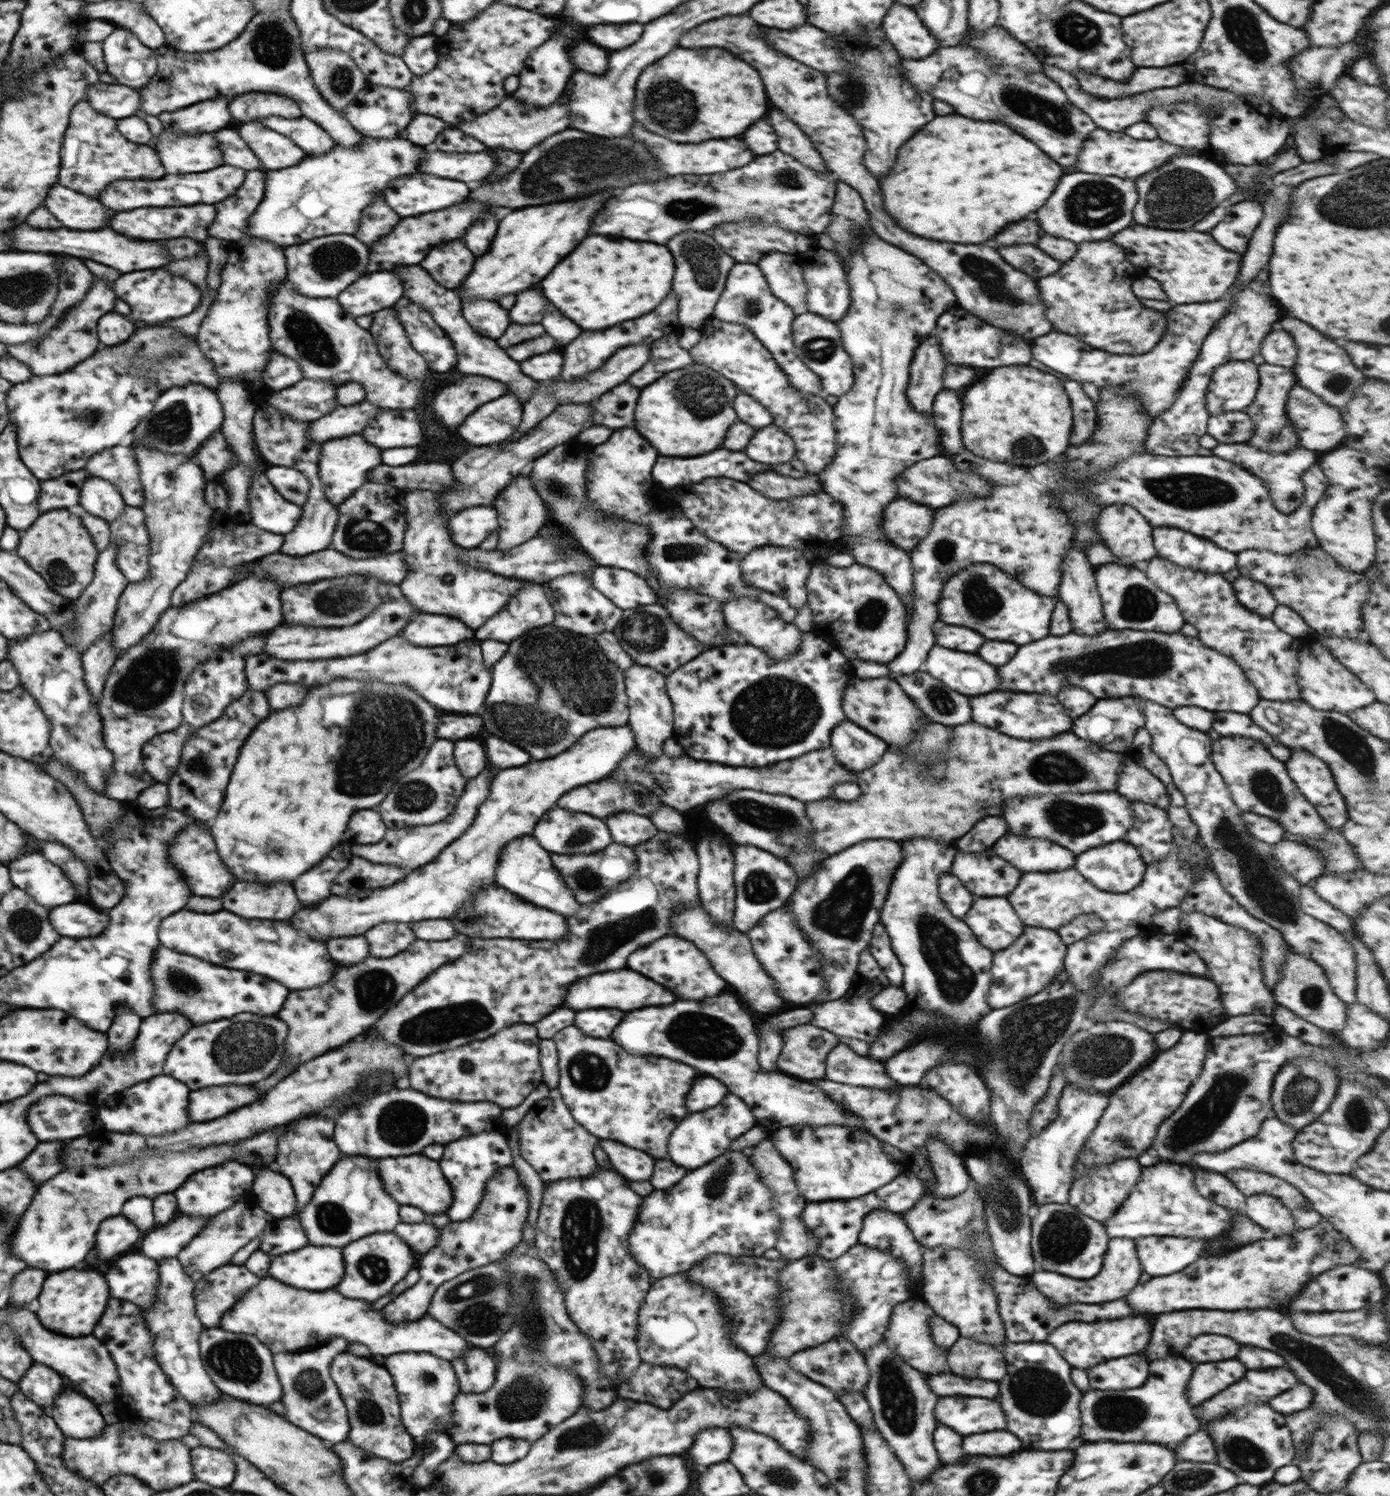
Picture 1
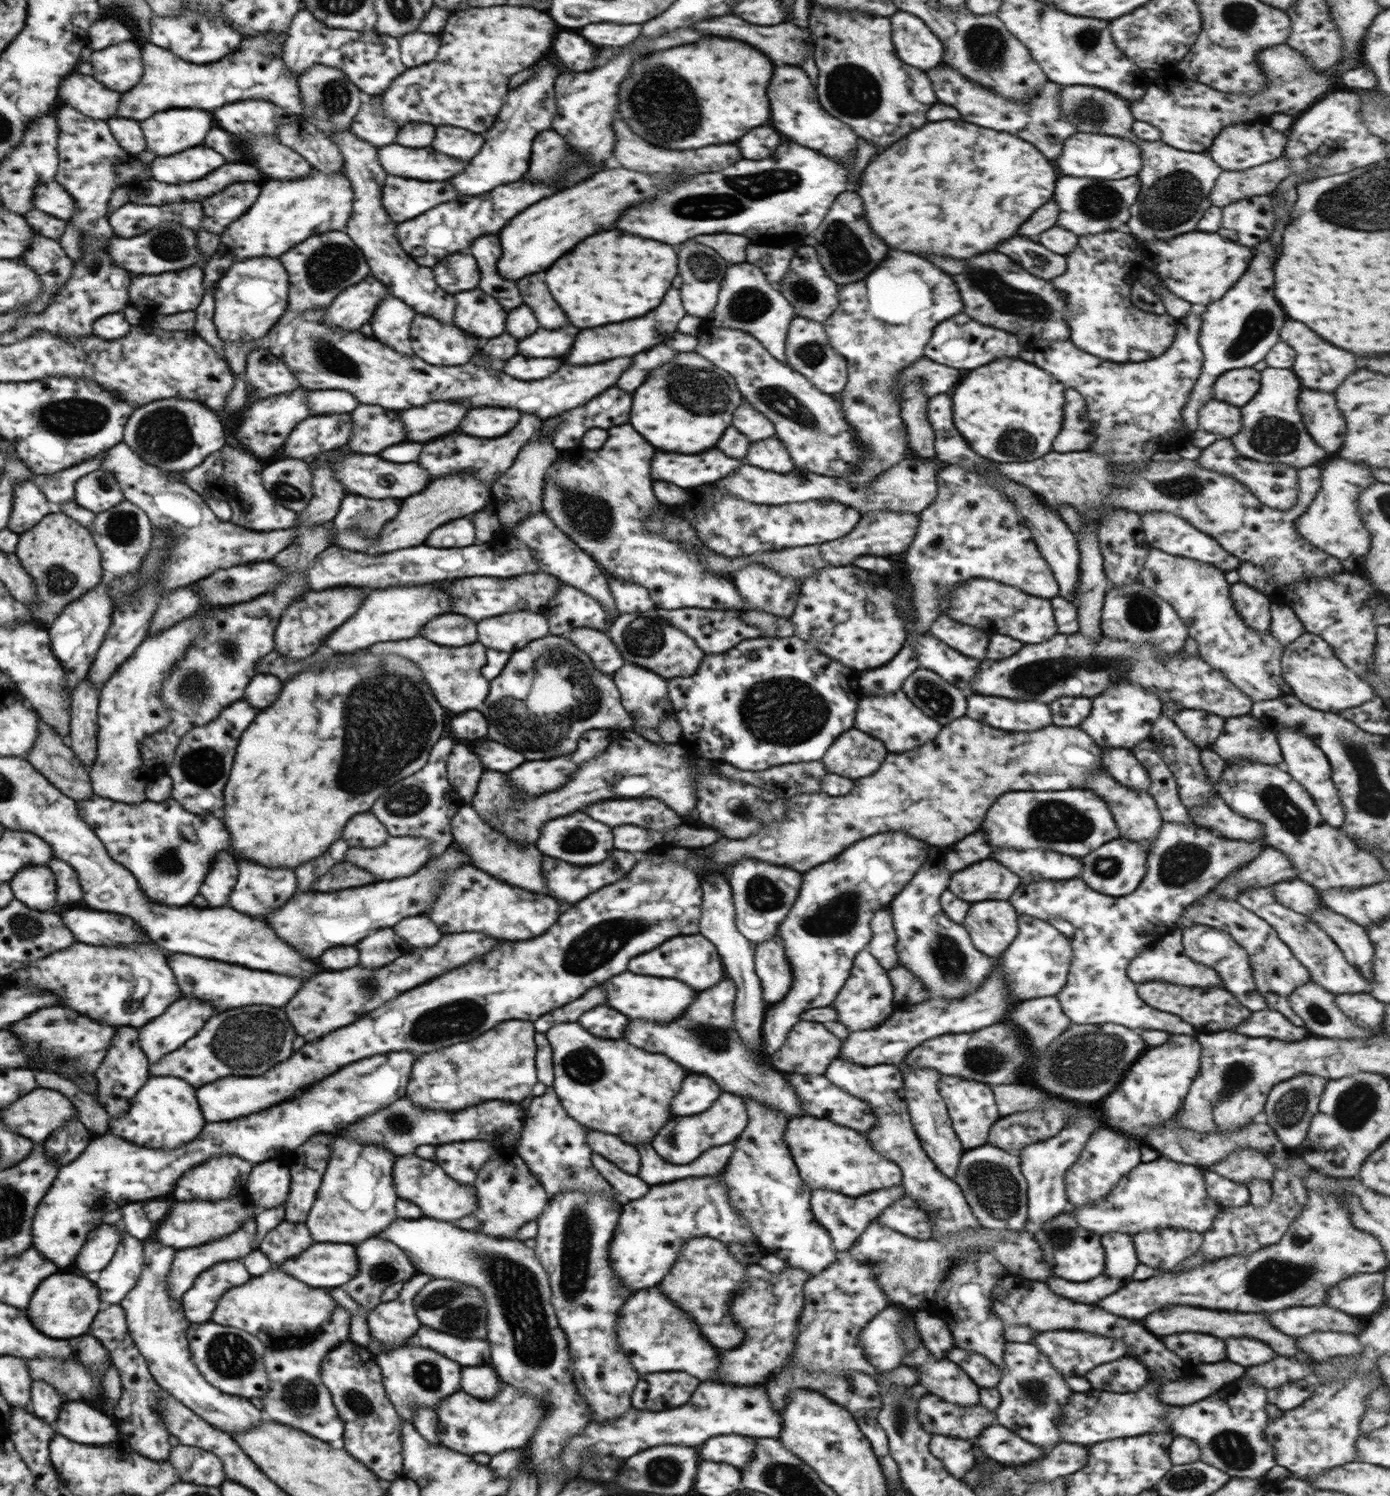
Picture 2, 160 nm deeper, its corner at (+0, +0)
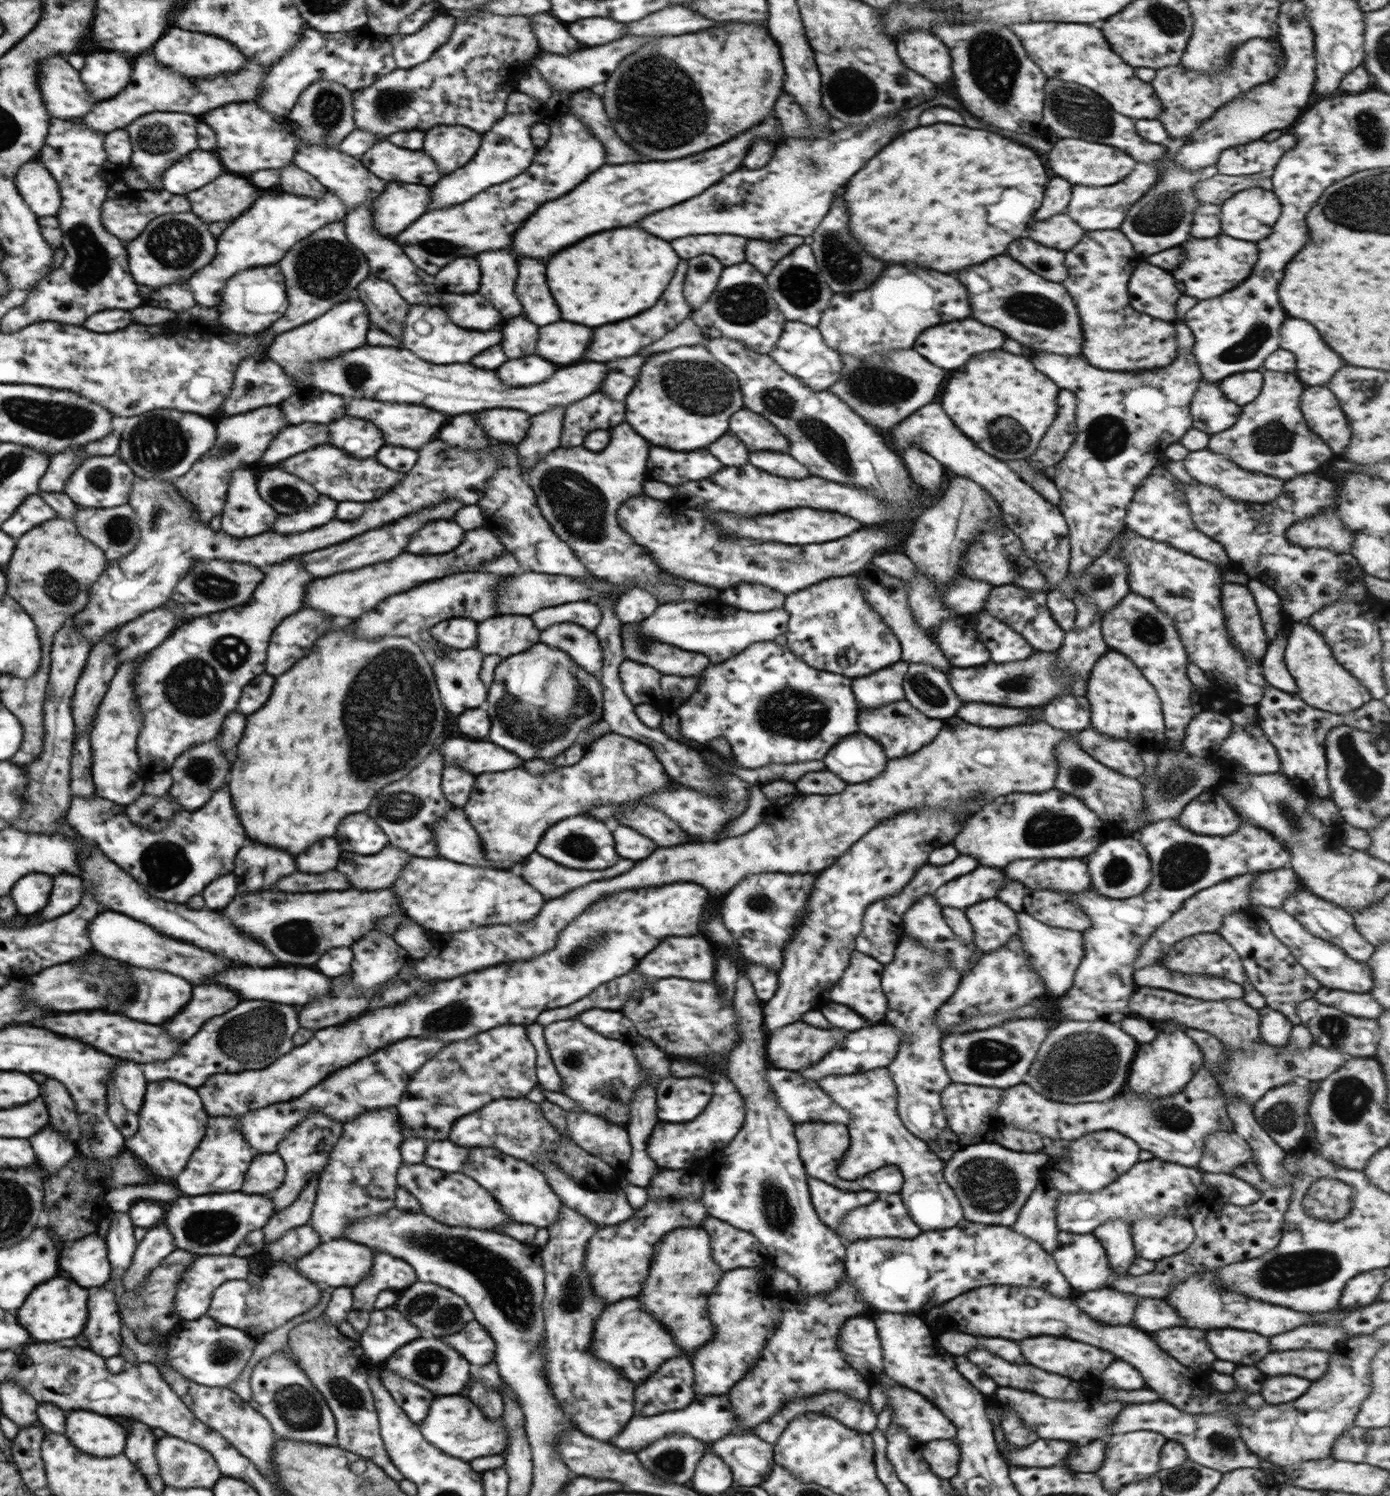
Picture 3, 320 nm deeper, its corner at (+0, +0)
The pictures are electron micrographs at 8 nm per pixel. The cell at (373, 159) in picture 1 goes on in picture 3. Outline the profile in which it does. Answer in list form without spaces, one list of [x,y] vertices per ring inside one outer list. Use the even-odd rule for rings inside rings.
[[[279,187],[263,191],[262,196],[217,237],[216,255],[212,262],[188,280],[195,300],[200,300],[200,306],[217,307],[229,278],[256,266],[276,264],[300,239],[314,234],[326,224],[344,221],[347,213],[348,209],[336,193],[328,190],[322,197],[314,198],[286,193]]]

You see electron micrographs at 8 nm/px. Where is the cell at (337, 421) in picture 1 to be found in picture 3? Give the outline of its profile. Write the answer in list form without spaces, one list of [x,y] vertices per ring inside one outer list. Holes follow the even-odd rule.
[[[308,423],[286,426],[286,430],[280,430],[275,438],[276,440],[272,440],[269,444],[268,452],[264,452],[259,458],[260,464],[274,466],[294,454],[326,444],[329,442],[329,432],[327,424]]]

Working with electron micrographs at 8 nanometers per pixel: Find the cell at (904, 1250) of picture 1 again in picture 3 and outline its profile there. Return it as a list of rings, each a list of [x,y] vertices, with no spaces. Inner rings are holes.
[[[964,1219],[954,1228],[924,1232],[910,1240],[900,1238],[857,1240],[847,1245],[845,1255],[845,1272],[874,1313],[924,1314],[931,1308],[956,1299],[966,1292],[994,1284],[1018,1288],[1044,1288],[1046,1292],[1052,1292],[1054,1296],[1060,1298],[1070,1296],[1070,1284],[1058,1270],[1051,1253],[1046,1254],[1035,1240],[1016,1233],[1016,1230],[1010,1227],[982,1225]]]

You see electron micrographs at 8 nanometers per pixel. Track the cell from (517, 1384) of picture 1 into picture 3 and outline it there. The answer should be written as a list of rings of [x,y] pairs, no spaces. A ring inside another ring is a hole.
[[[462,1393],[436,1396],[431,1402],[427,1417],[419,1424],[419,1429],[422,1437],[432,1446],[448,1456],[468,1463],[482,1456],[504,1454],[507,1445],[508,1427],[503,1421],[503,1416],[498,1420],[490,1420]]]

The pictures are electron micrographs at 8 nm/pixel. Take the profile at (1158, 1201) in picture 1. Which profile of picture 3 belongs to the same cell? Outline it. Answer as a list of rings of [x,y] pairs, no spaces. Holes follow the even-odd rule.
[[[1156,1158],[1139,1161],[1102,1191],[1063,1194],[1057,1200],[1056,1207],[1058,1231],[1072,1234],[1093,1233],[1100,1224],[1106,1224],[1108,1220],[1122,1220],[1130,1226],[1144,1218],[1170,1217],[1191,1221],[1199,1214],[1200,1209],[1211,1204],[1209,1187],[1204,1183],[1202,1175],[1203,1172],[1198,1168],[1183,1167],[1171,1161]]]

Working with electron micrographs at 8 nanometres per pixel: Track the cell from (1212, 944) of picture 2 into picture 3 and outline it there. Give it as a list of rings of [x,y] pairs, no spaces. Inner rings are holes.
[[[1206,932],[1183,938],[1180,942],[1177,942],[1168,952],[1167,956],[1164,957],[1163,964],[1165,964],[1165,967],[1169,968],[1169,970],[1181,972],[1182,974],[1202,974],[1231,980],[1244,989],[1242,1000],[1246,1002],[1246,1004],[1249,1004],[1255,1009],[1261,1009],[1267,1006],[1264,996],[1262,996],[1249,981],[1238,953],[1236,953],[1234,948],[1228,944],[1228,941],[1222,938],[1222,935],[1217,932]]]

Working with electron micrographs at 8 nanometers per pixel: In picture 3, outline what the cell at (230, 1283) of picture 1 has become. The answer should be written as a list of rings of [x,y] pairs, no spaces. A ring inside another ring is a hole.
[[[196,1255],[189,1267],[185,1268],[178,1281],[174,1308],[178,1316],[187,1321],[198,1320],[208,1314],[212,1294],[218,1286],[227,1280],[244,1280],[251,1272],[250,1262],[247,1257],[236,1255]]]

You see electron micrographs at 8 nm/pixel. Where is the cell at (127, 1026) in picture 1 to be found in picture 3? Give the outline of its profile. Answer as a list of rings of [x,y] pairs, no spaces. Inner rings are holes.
[[[120,1060],[117,1069],[111,1074],[109,1090],[107,1091],[107,1103],[110,1105],[109,1113],[120,1134],[126,1138],[132,1138],[139,1131],[139,1115],[142,1114],[143,1103],[146,1102],[144,1094],[147,1094],[147,1077],[142,1074],[140,1066],[130,1060]]]

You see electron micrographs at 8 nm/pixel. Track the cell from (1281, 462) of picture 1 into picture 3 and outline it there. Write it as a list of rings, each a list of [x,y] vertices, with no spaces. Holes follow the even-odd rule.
[[[1207,448],[1204,450],[1190,451],[1183,460],[1184,468],[1188,475],[1195,478],[1202,484],[1221,490],[1226,496],[1234,500],[1244,502],[1270,503],[1284,491],[1284,480],[1272,476],[1265,476],[1260,473],[1246,471],[1223,454],[1212,452]]]

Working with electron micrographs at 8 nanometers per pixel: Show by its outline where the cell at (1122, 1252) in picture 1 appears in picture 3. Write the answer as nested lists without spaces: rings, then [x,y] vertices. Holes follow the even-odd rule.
[[[1108,1220],[1106,1224],[1098,1227],[1093,1235],[1105,1248],[1114,1272],[1126,1274],[1126,1270],[1137,1257],[1131,1226],[1126,1224],[1125,1221],[1122,1222],[1122,1220]]]

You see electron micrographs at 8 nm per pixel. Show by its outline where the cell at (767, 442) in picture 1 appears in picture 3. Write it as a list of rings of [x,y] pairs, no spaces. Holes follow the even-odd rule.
[[[752,452],[748,462],[760,470],[772,472],[774,476],[796,478],[796,480],[810,476],[808,468],[804,468],[804,464],[798,464],[795,458],[784,452]]]

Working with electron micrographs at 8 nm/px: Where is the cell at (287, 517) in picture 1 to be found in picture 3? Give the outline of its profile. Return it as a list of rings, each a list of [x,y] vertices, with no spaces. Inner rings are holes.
[[[241,466],[234,470],[230,475],[228,482],[228,498],[225,498],[225,505],[221,512],[221,522],[219,528],[228,536],[236,538],[248,538],[256,536],[263,532],[270,531],[270,527],[275,523],[278,515],[276,510],[268,506],[264,499],[260,496],[257,489],[257,477],[254,472],[247,466]]]

